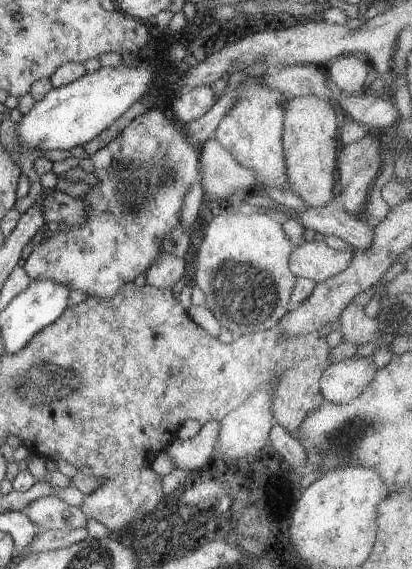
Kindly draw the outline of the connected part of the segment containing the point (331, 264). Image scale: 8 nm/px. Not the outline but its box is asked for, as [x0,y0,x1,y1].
[290,241,354,283]

